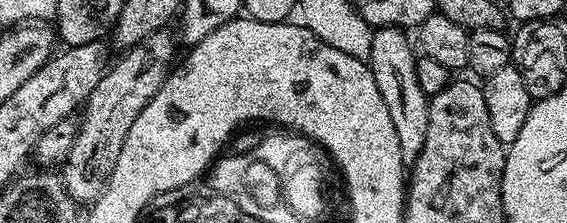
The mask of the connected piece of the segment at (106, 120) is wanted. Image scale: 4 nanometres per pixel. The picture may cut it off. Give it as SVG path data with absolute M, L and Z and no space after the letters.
M168 28L155 30L137 46L127 47L121 53L124 55L105 69L94 92L90 92L82 110L84 119L81 117L78 122L74 148L70 148L70 156L62 167L64 186L73 202L91 204L100 197L114 172L114 164L118 164L118 155L122 153L122 144L126 144L130 127L134 120L138 120L138 112L142 112L142 108L154 100L158 88L162 88L168 79L177 61L178 47L177 35L170 31Z

